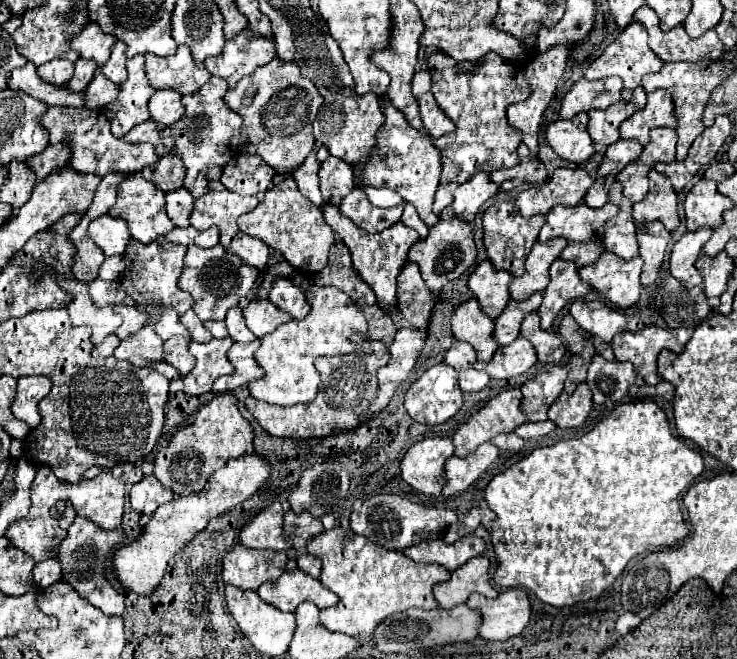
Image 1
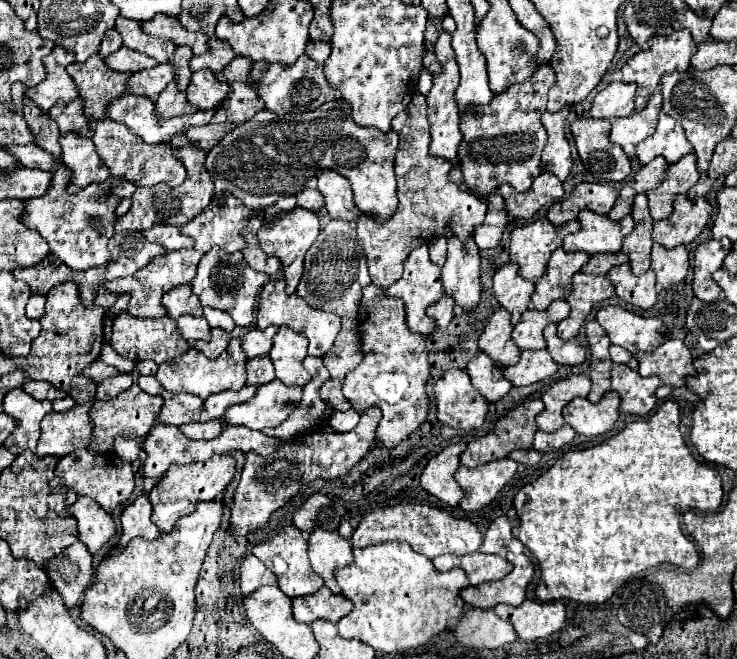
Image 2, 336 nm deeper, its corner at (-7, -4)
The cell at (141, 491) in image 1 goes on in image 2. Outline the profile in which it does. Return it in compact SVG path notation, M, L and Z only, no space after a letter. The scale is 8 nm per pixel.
M141 494L135 502L123 508L121 512L121 538L117 542L119 550L125 550L129 540L141 536L147 540L155 540L161 536L159 528L151 522L151 504L145 494Z

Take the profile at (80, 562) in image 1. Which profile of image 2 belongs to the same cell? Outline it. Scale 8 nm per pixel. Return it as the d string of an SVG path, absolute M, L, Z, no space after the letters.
M79 496L69 512L79 522L79 540L87 546L91 554L95 554L105 542L115 536L113 518L91 498Z

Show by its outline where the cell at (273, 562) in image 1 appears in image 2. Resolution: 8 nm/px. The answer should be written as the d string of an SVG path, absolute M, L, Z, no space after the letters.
M253 554L247 556L241 564L241 592L243 596L249 596L249 592L255 592L257 588L271 584L277 586L277 576Z

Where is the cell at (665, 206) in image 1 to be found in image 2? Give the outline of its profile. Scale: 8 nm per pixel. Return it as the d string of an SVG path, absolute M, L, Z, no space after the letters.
M681 194L675 198L675 212L671 214L671 218L653 224L653 240L665 248L675 248L679 244L689 246L703 232L703 228L709 224L711 214L713 214L713 206L705 198L689 200L685 194Z

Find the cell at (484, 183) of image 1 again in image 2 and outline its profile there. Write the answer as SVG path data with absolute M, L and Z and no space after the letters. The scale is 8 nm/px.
M491 194L485 222L481 226L477 226L477 230L475 230L477 248L495 248L495 246L499 246L507 222L509 222L509 218L507 218L501 196Z

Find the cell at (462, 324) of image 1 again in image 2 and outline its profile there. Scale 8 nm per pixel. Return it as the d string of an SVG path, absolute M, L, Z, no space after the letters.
M499 308L491 316L485 332L479 338L481 352L485 352L491 360L495 360L501 366L517 364L517 360L521 356L521 350L517 348L517 344L513 344L511 332L513 332L513 326L511 326L509 312Z

